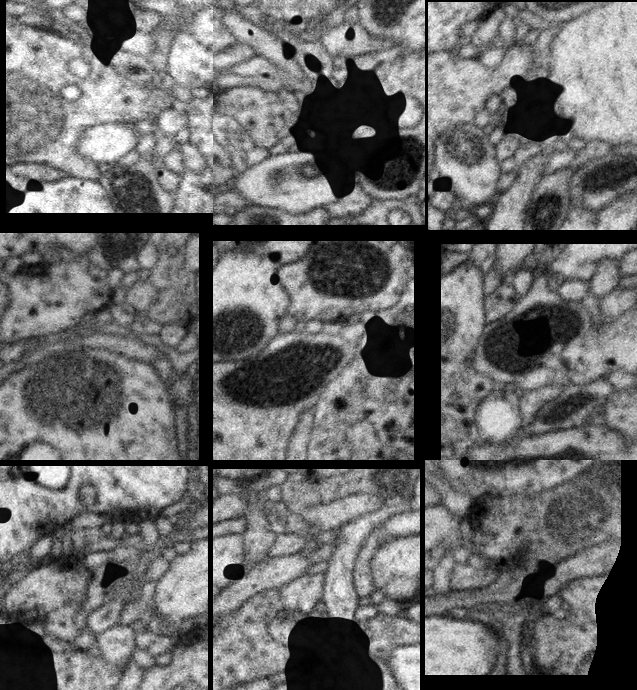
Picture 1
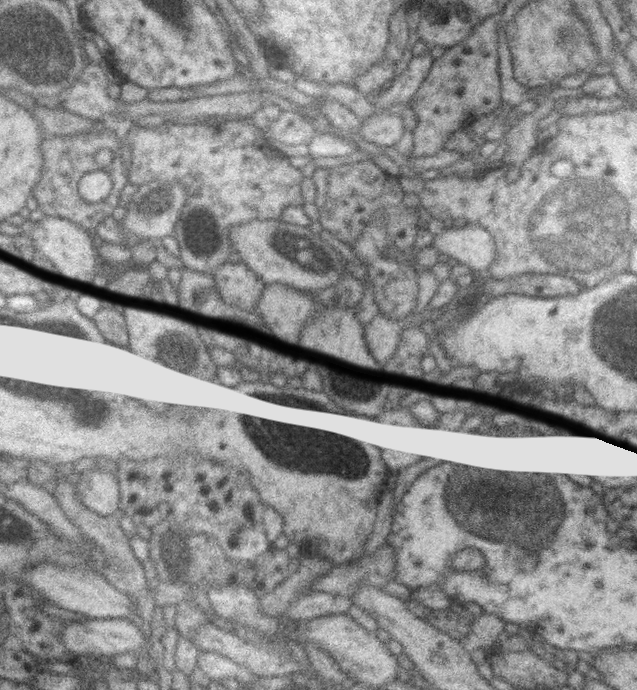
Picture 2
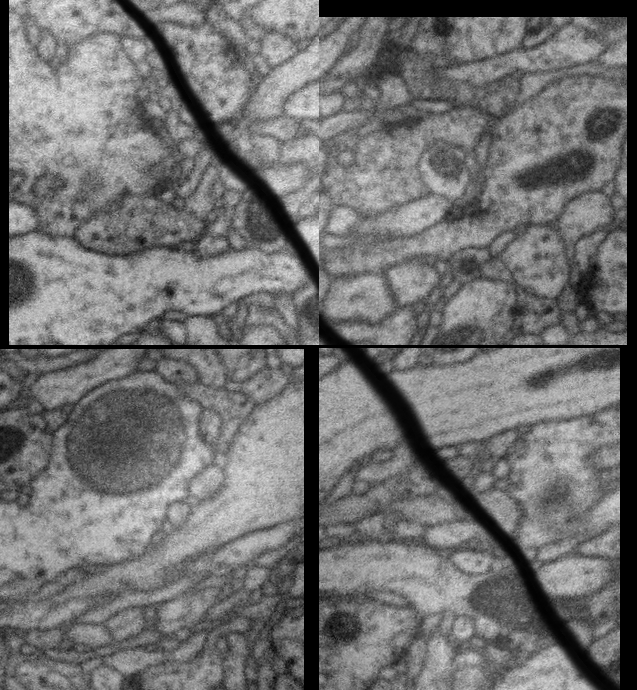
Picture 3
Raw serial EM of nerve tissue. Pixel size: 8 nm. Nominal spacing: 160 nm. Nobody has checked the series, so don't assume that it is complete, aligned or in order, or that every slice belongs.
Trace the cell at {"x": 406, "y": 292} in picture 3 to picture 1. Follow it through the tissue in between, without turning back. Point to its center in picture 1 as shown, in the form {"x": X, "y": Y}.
{"x": 354, "y": 200}

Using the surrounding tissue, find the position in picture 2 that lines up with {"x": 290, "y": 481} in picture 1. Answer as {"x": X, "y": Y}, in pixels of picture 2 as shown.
{"x": 282, "y": 562}

